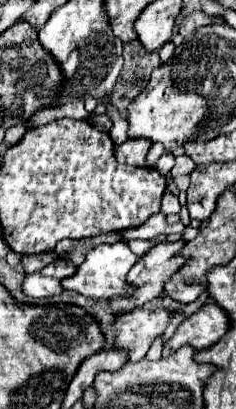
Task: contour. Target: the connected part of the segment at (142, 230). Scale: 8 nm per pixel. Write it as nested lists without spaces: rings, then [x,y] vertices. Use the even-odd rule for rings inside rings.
[[[159,212],[151,216],[144,224],[136,228],[130,228],[122,232],[122,237],[126,241],[133,239],[151,240],[159,235],[182,234],[185,226],[181,221],[169,224],[166,216]]]

